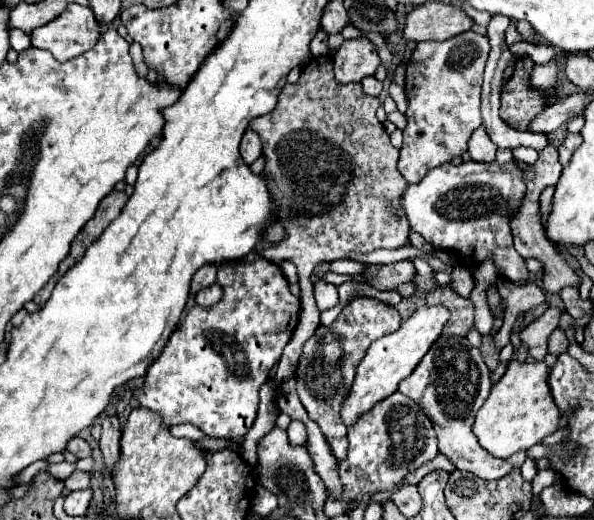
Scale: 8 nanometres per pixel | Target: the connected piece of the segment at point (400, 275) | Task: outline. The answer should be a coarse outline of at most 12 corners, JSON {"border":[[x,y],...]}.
{"border":[[412,261],[388,263],[366,275],[376,289],[394,289],[412,281],[416,269]]}

